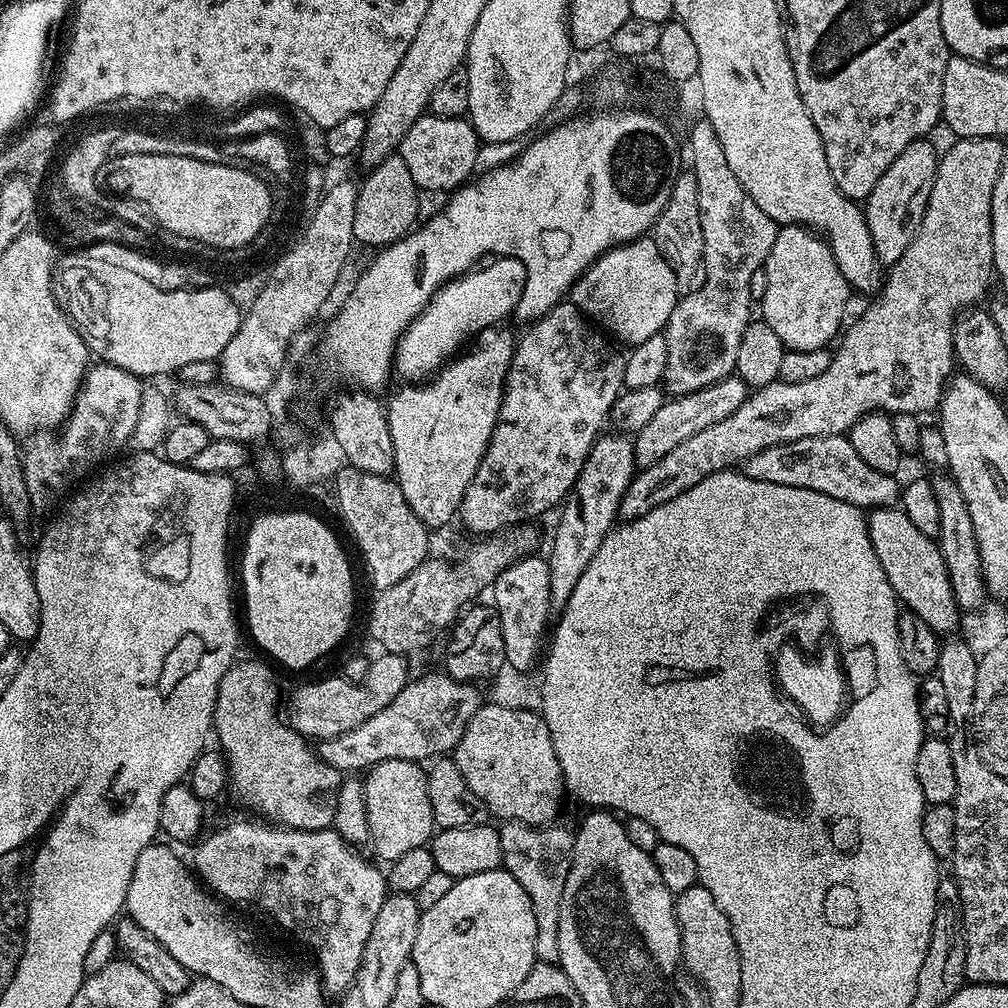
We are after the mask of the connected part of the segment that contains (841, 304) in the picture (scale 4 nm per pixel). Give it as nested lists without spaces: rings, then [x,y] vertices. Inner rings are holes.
[[[785,224],[777,231],[763,268],[766,292],[758,301],[758,312],[766,326],[782,338],[785,349],[828,348],[845,323],[844,311],[848,308],[850,295],[846,278],[828,241],[803,224]]]

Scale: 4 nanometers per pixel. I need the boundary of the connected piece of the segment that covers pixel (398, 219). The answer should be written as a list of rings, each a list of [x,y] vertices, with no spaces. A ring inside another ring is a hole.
[[[399,154],[388,156],[369,172],[372,173],[365,178],[364,185],[361,183],[358,188],[352,239],[357,245],[369,244],[372,250],[379,250],[396,240],[404,239],[413,228],[417,227],[421,219],[422,192],[416,187],[414,178],[410,178],[410,169]]]

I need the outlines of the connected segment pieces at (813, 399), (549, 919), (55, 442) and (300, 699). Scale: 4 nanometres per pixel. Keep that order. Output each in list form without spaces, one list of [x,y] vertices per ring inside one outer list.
[[[969,136],[952,143],[956,144],[950,145],[945,152],[943,149],[939,157],[940,165],[926,202],[926,214],[922,218],[922,226],[918,226],[914,242],[906,254],[902,254],[900,261],[887,269],[886,279],[873,299],[877,300],[852,325],[849,323],[843,329],[832,352],[830,366],[826,366],[818,378],[810,378],[806,382],[777,382],[755,389],[742,406],[730,414],[730,418],[722,418],[722,422],[714,422],[714,426],[698,430],[694,438],[686,438],[686,442],[674,446],[674,450],[670,450],[666,458],[658,458],[654,466],[639,469],[626,494],[622,494],[618,515],[621,521],[637,520],[642,514],[650,514],[654,506],[662,506],[662,502],[678,498],[678,494],[690,490],[690,486],[698,486],[702,478],[739,465],[758,454],[758,450],[766,450],[775,444],[811,436],[842,436],[851,433],[861,417],[874,411],[925,414],[931,408],[932,411],[939,409],[954,372],[956,351],[952,345],[952,331],[956,328],[956,321],[965,310],[981,303],[980,299],[988,292],[988,283],[994,280],[992,199],[1002,170],[1002,158],[1006,155],[1006,148],[1000,145],[1003,143],[994,136]]]
[[[509,820],[499,825],[502,842],[500,863],[504,871],[516,879],[518,886],[526,890],[526,898],[530,898],[530,906],[534,906],[534,922],[538,926],[536,958],[541,964],[555,964],[560,959],[558,914],[562,906],[562,890],[566,890],[566,878],[570,874],[576,841],[573,829],[568,829],[560,823],[537,826]]]
[[[93,363],[62,427],[23,441],[24,481],[33,513],[51,513],[85,477],[111,461],[117,455],[115,452],[127,445],[138,424],[143,388],[141,377],[113,364]]]
[[[384,652],[373,659],[369,666],[369,673],[364,681],[348,681],[343,675],[328,676],[325,680],[316,680],[313,684],[304,684],[292,696],[292,709],[287,719],[295,732],[311,738],[313,741],[337,738],[348,730],[359,726],[382,710],[390,706],[394,698],[402,693],[403,688],[410,681],[408,664],[403,655],[398,652]]]

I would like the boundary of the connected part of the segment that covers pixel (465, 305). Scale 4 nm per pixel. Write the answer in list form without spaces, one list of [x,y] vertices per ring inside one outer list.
[[[513,256],[495,257],[488,266],[470,270],[449,280],[432,296],[423,311],[400,336],[393,356],[393,369],[408,384],[430,380],[466,341],[510,316],[526,286],[526,268]]]

